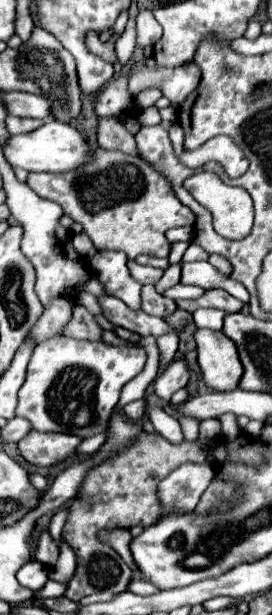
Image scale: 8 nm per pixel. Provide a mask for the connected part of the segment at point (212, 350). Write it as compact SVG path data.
M198 329L194 341L204 383L214 391L236 389L244 369L234 341L230 341L222 331L212 329Z

